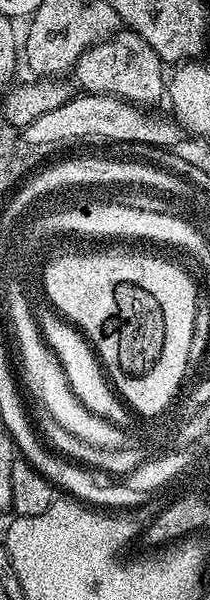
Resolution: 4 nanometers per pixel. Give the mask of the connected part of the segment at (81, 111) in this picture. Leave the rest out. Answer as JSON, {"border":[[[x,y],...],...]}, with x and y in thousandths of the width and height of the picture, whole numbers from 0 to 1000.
{"border":[[[395,153],[386,160],[338,160],[295,177],[214,187],[190,197],[105,212],[100,240],[110,235],[124,242],[295,242],[310,235],[410,235],[424,228],[490,228],[505,238],[662,235],[676,240],[819,245],[857,230],[857,208],[805,193],[748,195],[733,188],[690,188],[676,183],[690,180],[662,178],[643,170],[510,155]]]}

